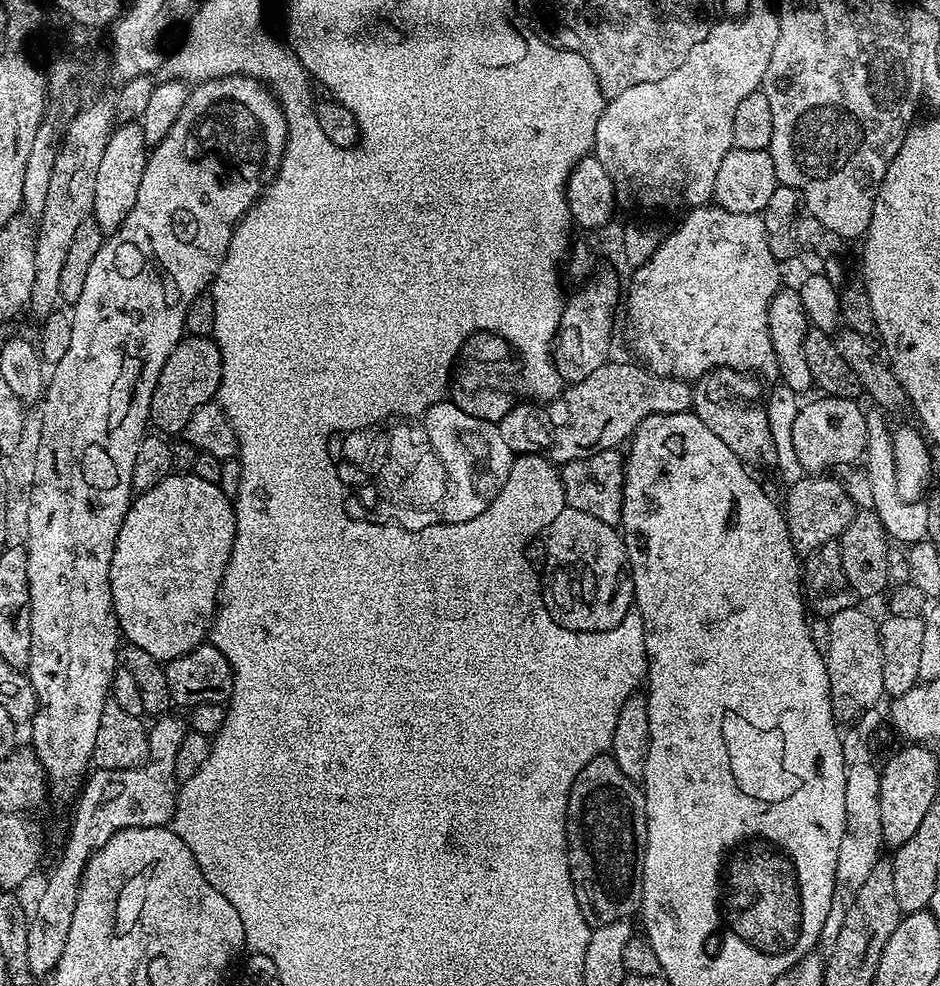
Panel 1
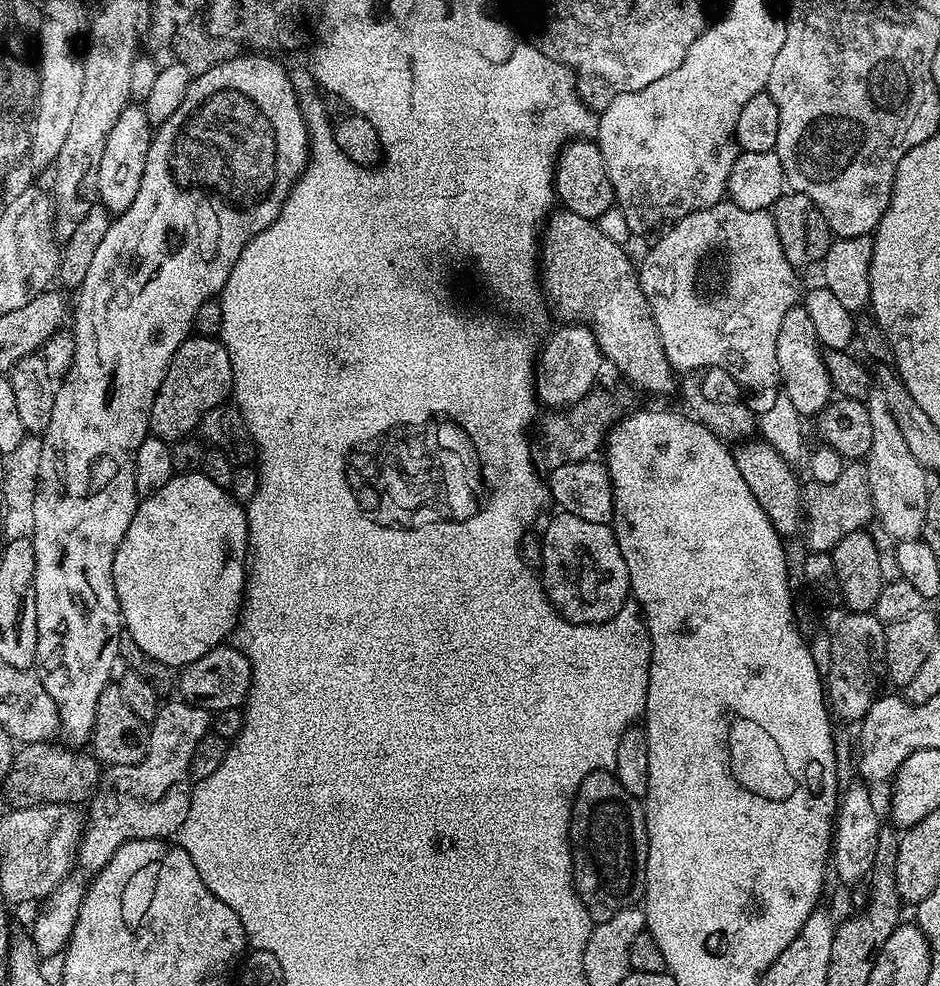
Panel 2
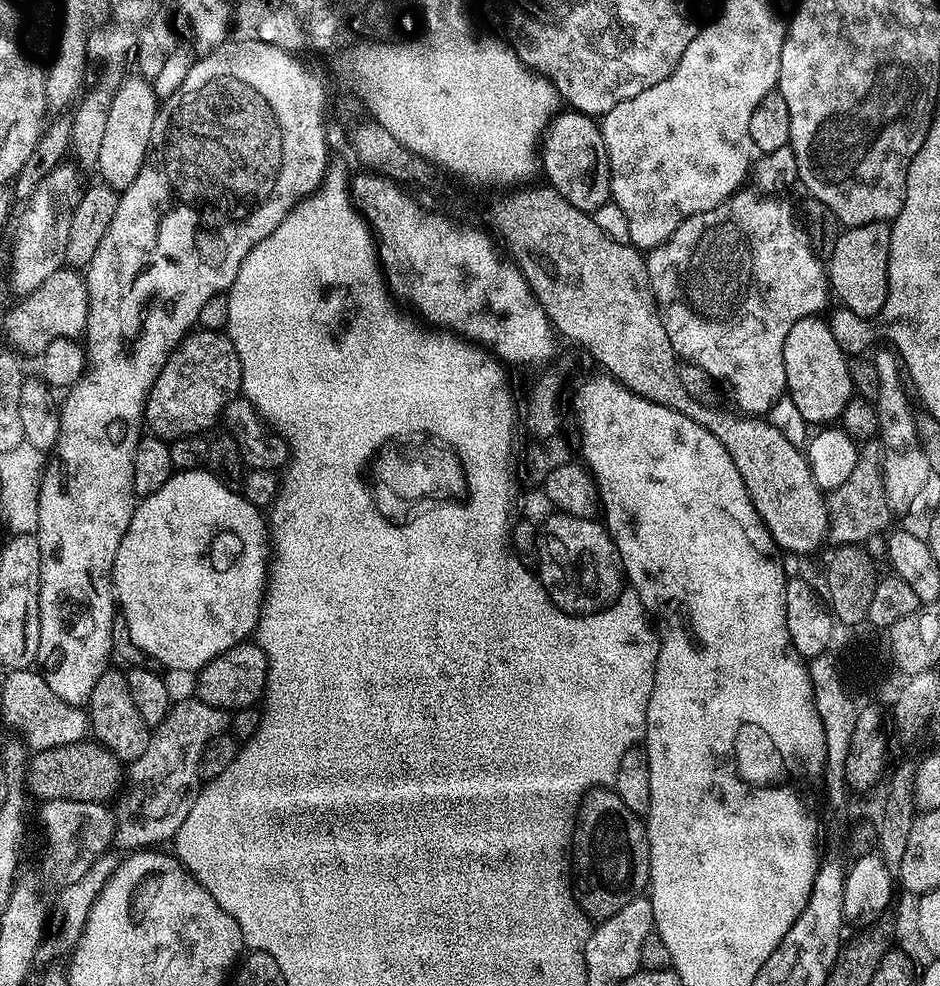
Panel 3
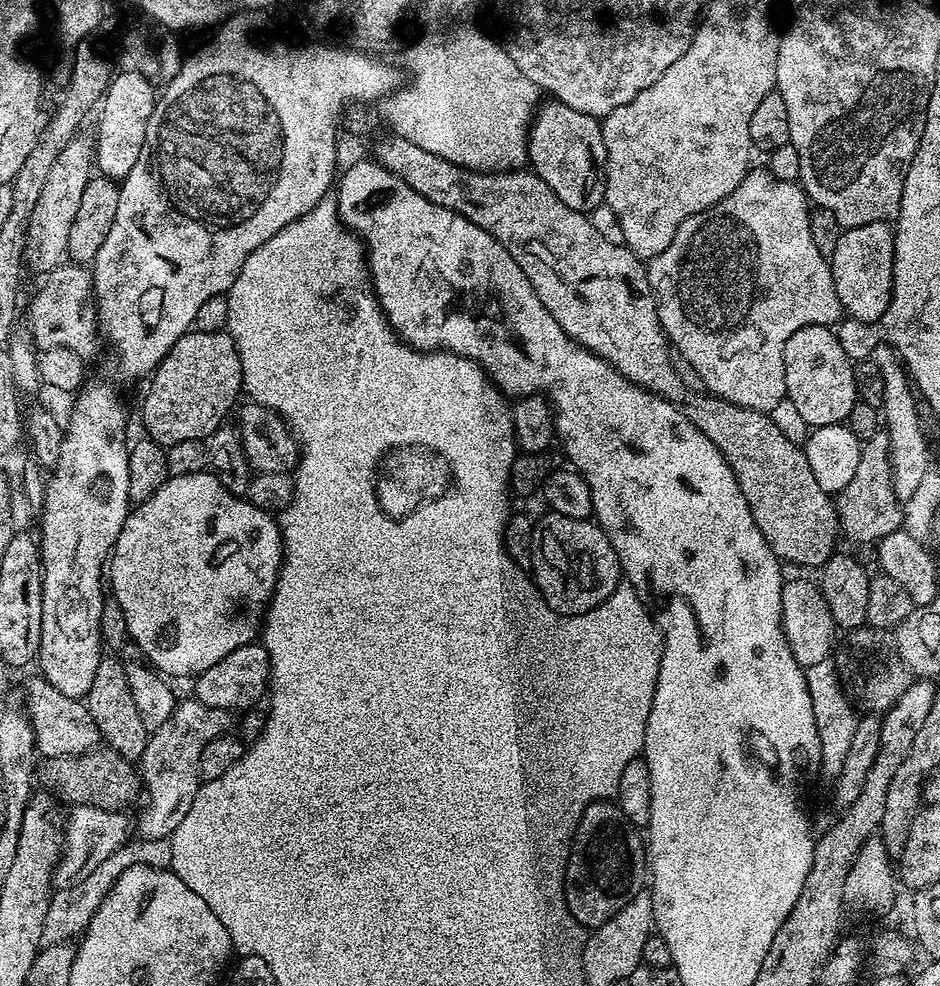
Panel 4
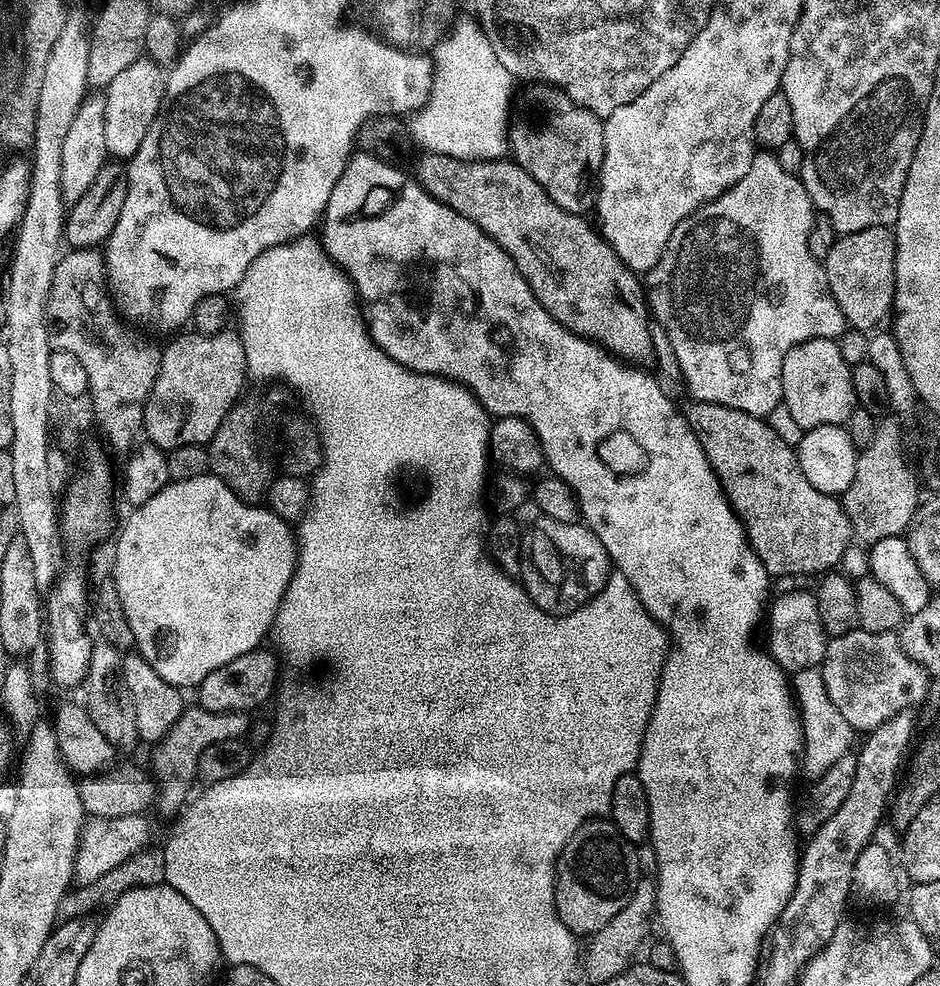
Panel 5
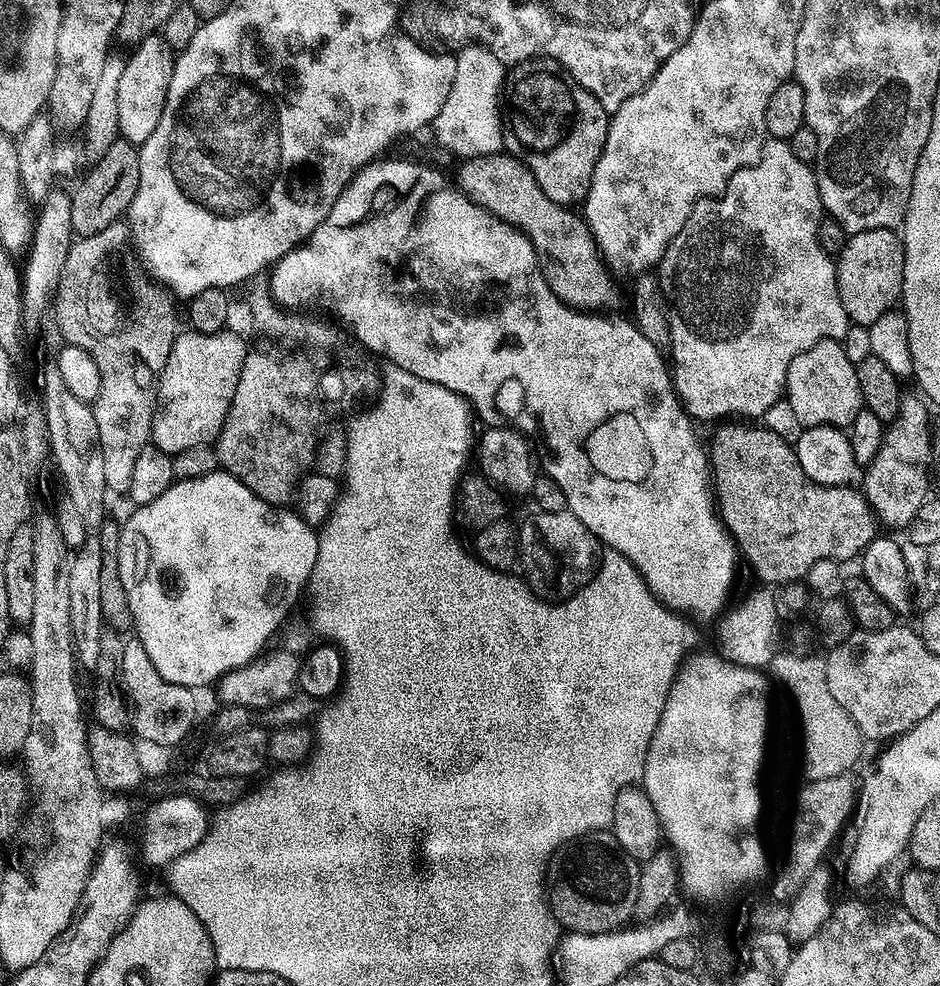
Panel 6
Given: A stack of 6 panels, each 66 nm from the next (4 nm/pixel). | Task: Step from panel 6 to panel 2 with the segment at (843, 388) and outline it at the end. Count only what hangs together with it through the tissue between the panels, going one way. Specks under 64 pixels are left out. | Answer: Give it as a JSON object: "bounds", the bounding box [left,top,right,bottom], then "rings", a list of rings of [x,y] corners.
{"bounds":[778,306,834,417],"rings":[[[802,306],[786,310],[786,318],[778,329],[778,370],[783,395],[794,402],[794,410],[798,410],[801,417],[819,416],[821,410],[833,399],[834,389],[826,370],[821,342],[815,334],[814,323]]]}

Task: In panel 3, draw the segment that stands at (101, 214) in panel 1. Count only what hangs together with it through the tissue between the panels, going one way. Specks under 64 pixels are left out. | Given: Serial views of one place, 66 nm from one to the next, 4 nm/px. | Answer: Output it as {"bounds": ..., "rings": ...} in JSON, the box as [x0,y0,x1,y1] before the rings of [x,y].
{"bounds":[96,78,158,190],"rings":[[[139,78],[125,79],[115,95],[112,96],[110,110],[106,114],[106,131],[102,133],[102,150],[98,150],[98,158],[96,159],[98,169],[100,168],[99,179],[108,187],[123,190],[132,185],[134,178],[138,178],[138,174],[144,165],[144,159],[148,156],[150,130],[154,130],[154,118],[157,111],[158,99],[149,81]]]}

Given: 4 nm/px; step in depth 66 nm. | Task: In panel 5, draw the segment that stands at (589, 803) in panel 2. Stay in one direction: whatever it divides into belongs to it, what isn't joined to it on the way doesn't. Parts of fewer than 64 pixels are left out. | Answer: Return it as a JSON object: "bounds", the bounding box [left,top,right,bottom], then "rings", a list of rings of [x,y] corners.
{"bounds":[556,818,642,938],"rings":[[[608,818],[589,820],[566,842],[556,870],[556,909],[564,925],[577,937],[588,938],[602,930],[630,902],[642,879],[636,848]]]}

